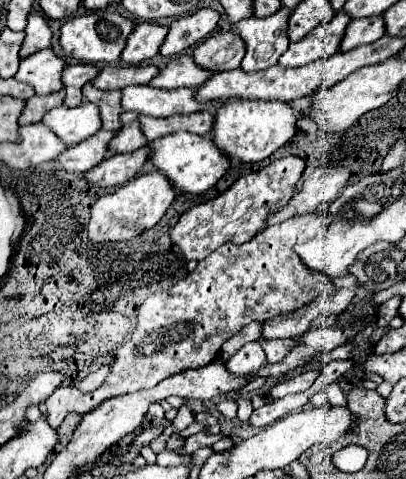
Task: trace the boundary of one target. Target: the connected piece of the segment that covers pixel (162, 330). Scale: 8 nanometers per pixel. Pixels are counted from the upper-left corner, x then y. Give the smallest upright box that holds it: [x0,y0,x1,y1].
[44,212,334,428]

